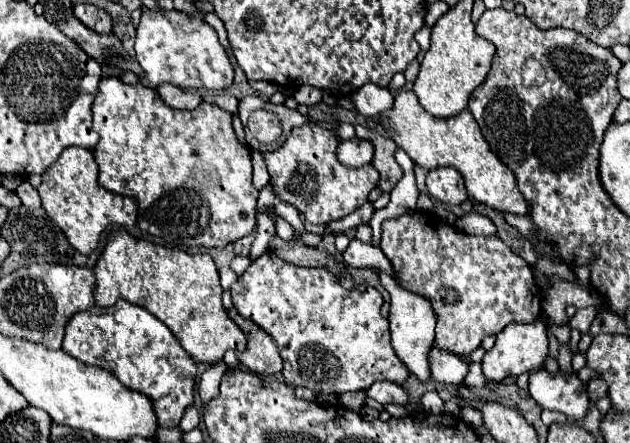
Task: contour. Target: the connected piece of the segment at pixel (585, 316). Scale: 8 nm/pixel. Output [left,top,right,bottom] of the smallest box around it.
[568,308,596,334]

